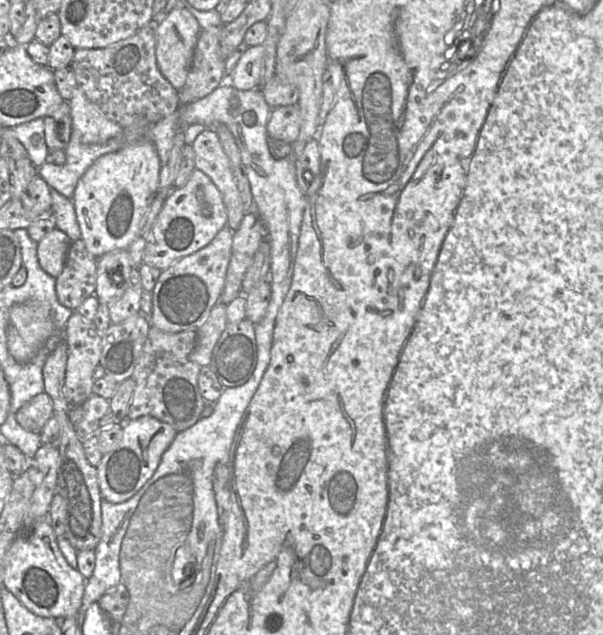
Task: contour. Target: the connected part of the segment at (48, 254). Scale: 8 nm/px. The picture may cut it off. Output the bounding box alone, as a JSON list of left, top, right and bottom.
[37,229,71,278]

